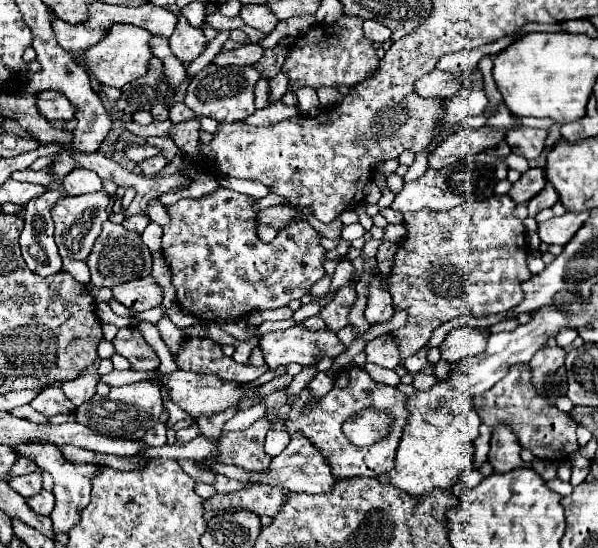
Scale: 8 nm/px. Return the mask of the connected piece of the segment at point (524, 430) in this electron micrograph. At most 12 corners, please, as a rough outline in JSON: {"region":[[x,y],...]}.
{"region":[[513,367],[473,401],[483,423],[509,425],[537,459],[567,461],[577,423]]}

